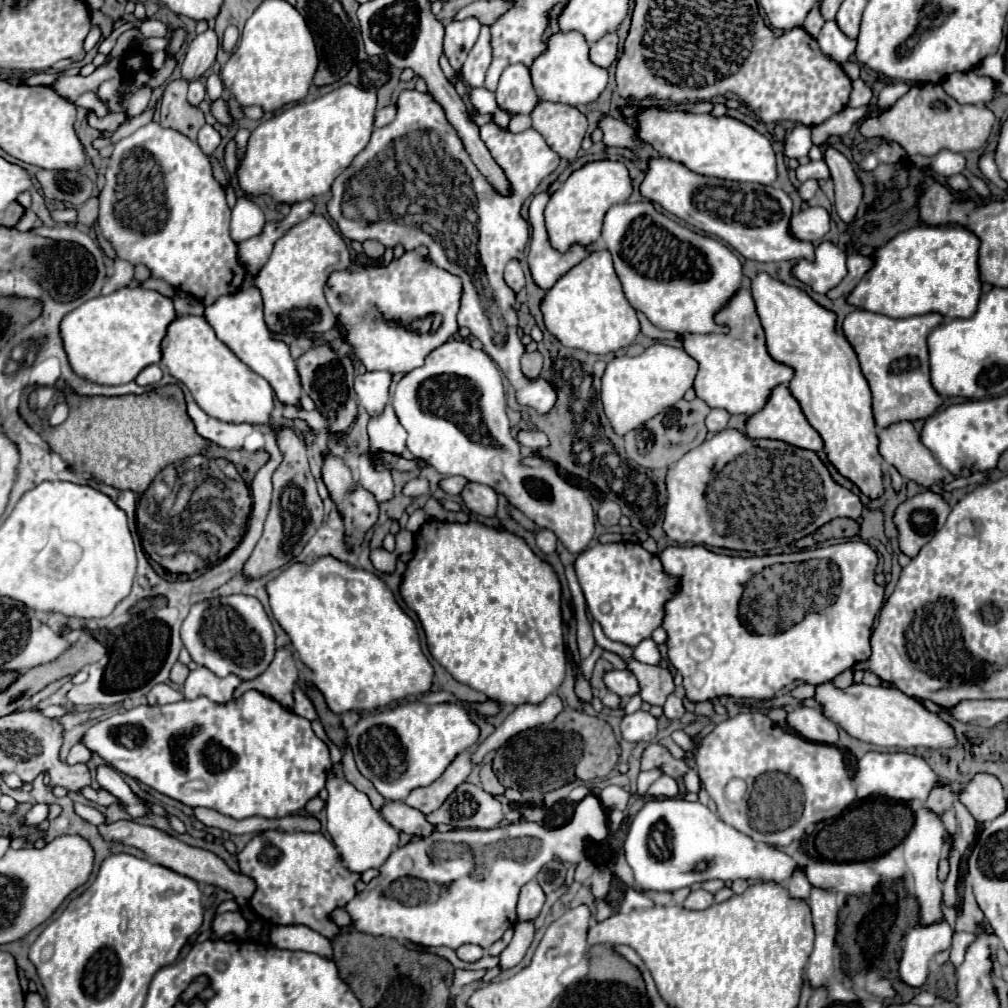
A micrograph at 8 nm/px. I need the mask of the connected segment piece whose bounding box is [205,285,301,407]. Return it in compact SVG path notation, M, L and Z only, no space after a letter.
M249 285L249 289L241 289L235 295L221 297L215 305L205 309L205 319L215 329L217 337L257 375L269 381L275 391L275 397L285 407L301 407L301 383L295 369L295 361L289 353L289 347L283 341L273 339L271 331L263 321L263 301L259 289Z

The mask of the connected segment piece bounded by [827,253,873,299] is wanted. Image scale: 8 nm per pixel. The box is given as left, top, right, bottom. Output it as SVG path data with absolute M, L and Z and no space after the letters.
M859 253L849 255L849 257L847 257L847 269L849 269L847 277L841 281L839 287L831 289L831 291L827 293L827 297L829 297L829 299L837 299L839 295L849 293L849 291L863 279L863 275L865 275L871 267L873 267L873 257L871 257L871 255L859 255Z

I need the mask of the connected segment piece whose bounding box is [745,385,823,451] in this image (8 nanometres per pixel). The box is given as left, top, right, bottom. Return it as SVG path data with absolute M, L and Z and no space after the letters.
M779 385L773 391L773 395L769 397L767 405L761 411L757 411L755 415L749 417L745 433L751 439L763 439L765 437L765 439L779 439L779 441L785 441L785 443L801 447L801 449L811 449L811 451L821 451L823 449L821 435L809 425L807 417L803 415L803 411L799 407L799 401L791 395L787 385Z

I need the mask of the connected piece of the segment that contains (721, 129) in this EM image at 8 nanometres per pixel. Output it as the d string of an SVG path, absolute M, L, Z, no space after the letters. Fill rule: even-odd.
M663 109L625 111L625 115L631 113L637 113L639 139L643 143L649 143L663 157L679 161L687 169L699 175L743 181L743 183L763 183L763 185L773 185L777 179L777 163L771 141L737 119L711 117L709 113L689 115L683 111L663 111Z

